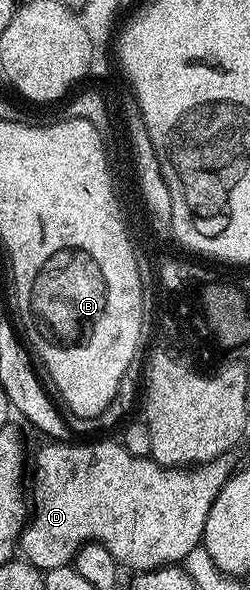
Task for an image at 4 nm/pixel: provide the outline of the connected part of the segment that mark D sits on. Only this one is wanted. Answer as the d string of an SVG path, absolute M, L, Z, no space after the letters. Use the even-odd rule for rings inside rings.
M96 441L93 445L72 444L44 443L44 446L36 453L36 466L33 469L31 466L30 469L30 516L27 518L24 528L20 530L18 553L23 560L29 561L33 567L41 571L57 569L63 565L71 565L72 558L76 556L79 549L89 543L106 547L106 551L110 551L110 555L114 555L116 564L125 570L154 570L164 566L175 566L177 563L183 562L184 557L190 555L190 551L194 551L201 544L204 528L206 527L206 515L210 515L210 507L214 503L218 491L227 483L228 478L234 472L234 464L232 465L231 461L233 458L228 455L216 457L213 461L207 461L201 465L169 467L153 461L151 456L135 457L130 455L130 451L126 451L123 444L117 442L116 445L112 441Z

